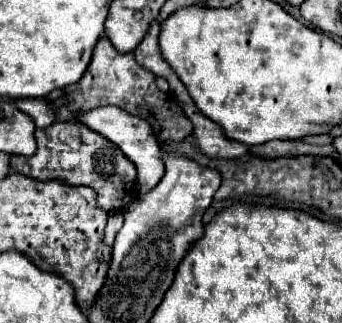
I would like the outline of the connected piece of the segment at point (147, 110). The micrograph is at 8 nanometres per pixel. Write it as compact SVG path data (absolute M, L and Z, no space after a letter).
M101 38L95 46L93 60L83 74L83 78L77 84L67 86L63 92L67 96L65 110L55 112L55 122L69 122L77 120L79 114L93 110L97 106L119 106L125 112L139 116L151 124L155 136L159 142L163 140L185 140L193 132L191 120L183 114L183 110L177 106L175 100L171 100L169 94L163 94L155 84L156 76L153 72L147 72L143 66L135 62L133 54L119 54L113 44L107 38Z

